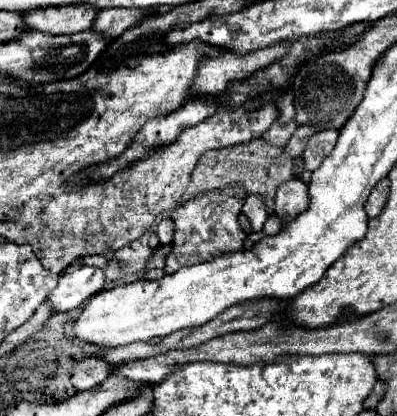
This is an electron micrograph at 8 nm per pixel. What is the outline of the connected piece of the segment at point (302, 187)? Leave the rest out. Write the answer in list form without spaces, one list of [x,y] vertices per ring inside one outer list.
[[[292,179],[278,187],[274,215],[278,215],[282,221],[292,221],[304,211],[304,207],[308,207],[308,185],[302,179]]]

